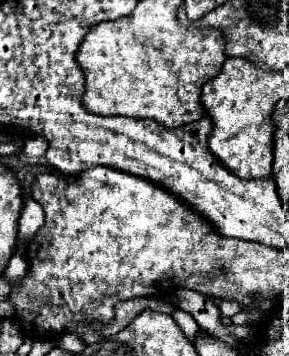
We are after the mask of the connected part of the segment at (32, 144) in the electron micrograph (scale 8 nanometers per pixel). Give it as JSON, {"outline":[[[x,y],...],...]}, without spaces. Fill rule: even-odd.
{"outline":[[[30,136],[24,144],[24,154],[30,156],[30,158],[44,160],[46,152],[48,152],[48,140],[42,138],[42,136]]]}

